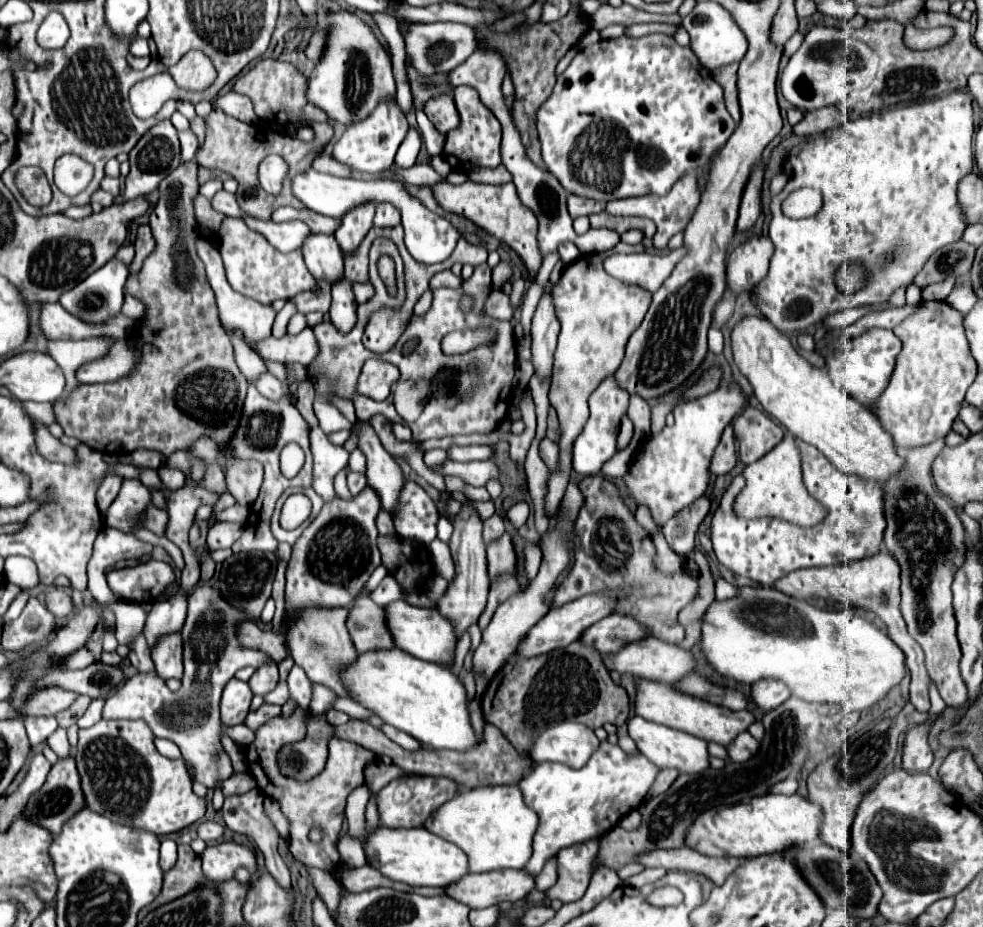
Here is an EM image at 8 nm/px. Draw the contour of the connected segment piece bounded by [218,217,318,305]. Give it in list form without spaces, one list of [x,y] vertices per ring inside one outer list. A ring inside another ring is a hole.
[[[228,217],[222,223],[218,231],[218,249],[224,259],[224,269],[230,287],[242,293],[244,297],[270,305],[276,299],[284,299],[302,291],[318,291],[318,283],[310,275],[310,271],[306,271],[300,249],[290,253],[280,253],[266,241],[264,235],[248,229],[242,219]]]

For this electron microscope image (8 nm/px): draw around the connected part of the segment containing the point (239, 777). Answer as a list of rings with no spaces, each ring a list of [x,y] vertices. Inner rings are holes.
[[[234,771],[226,781],[220,783],[224,797],[242,795],[242,793],[248,793],[250,789],[254,789],[254,787],[256,787],[256,779],[250,773],[238,773],[238,771]]]

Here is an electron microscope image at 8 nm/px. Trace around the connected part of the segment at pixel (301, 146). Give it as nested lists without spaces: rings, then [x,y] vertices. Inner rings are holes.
[[[212,111],[208,113],[208,117],[204,119],[206,121],[206,139],[202,143],[202,147],[198,149],[196,153],[196,163],[200,167],[206,167],[206,169],[220,169],[220,171],[226,171],[230,173],[236,181],[238,181],[238,191],[236,191],[236,199],[238,199],[238,205],[244,213],[252,215],[252,217],[258,217],[258,219],[264,219],[268,221],[272,211],[280,205],[292,205],[292,207],[304,207],[304,203],[300,203],[294,195],[292,195],[292,189],[290,189],[290,183],[292,183],[292,177],[298,175],[298,173],[305,172],[311,167],[314,155],[312,155],[312,149],[314,147],[320,147],[320,145],[326,145],[332,135],[334,135],[334,129],[330,123],[308,123],[312,129],[314,129],[314,139],[304,143],[304,141],[298,141],[298,139],[290,139],[286,135],[280,135],[280,133],[272,133],[272,131],[264,131],[264,129],[258,129],[254,125],[248,125],[248,123],[242,123],[242,121],[236,121],[232,117],[226,117],[222,111]],[[270,153],[276,153],[280,157],[284,157],[288,163],[290,163],[290,173],[286,175],[280,195],[268,195],[262,187],[260,187],[260,181],[258,181],[258,165],[264,157],[268,157]]]

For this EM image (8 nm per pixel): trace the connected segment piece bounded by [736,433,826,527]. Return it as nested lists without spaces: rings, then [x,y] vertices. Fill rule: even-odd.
[[[786,433],[784,441],[778,447],[774,447],[768,455],[754,461],[752,465],[744,467],[742,475],[746,479],[746,489],[736,499],[738,515],[744,515],[744,517],[774,515],[774,517],[782,517],[786,521],[792,521],[804,527],[810,527],[824,519],[826,513],[822,505],[810,499],[808,491],[800,483],[800,457],[798,457],[798,447],[792,441],[794,437]]]

